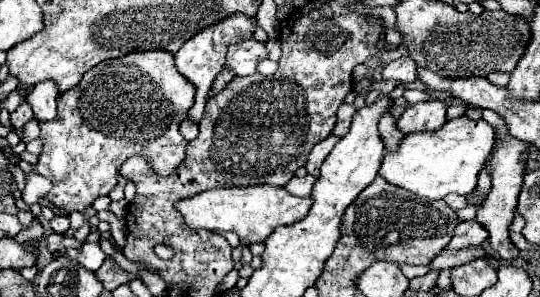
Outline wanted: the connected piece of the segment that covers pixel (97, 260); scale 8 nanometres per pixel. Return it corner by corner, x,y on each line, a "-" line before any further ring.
84,242
84,244
82,244
80,248
76,248
76,250
64,250
64,252
54,254
54,260
58,260
58,258
70,258
70,260
82,264
86,270
96,272
96,270
102,266
102,262
106,260
106,254
100,250
98,244

